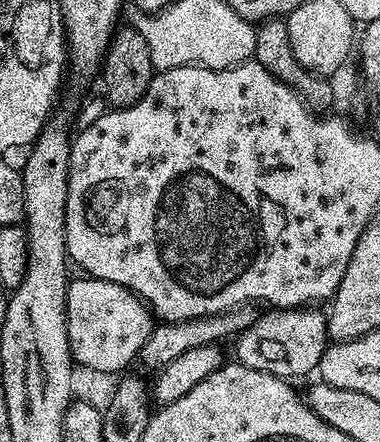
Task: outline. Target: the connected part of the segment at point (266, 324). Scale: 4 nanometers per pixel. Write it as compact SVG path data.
M317 307L274 309L262 312L251 327L236 334L232 342L236 364L246 365L255 371L267 371L276 377L294 379L305 377L321 364L325 346L330 344L326 314Z

